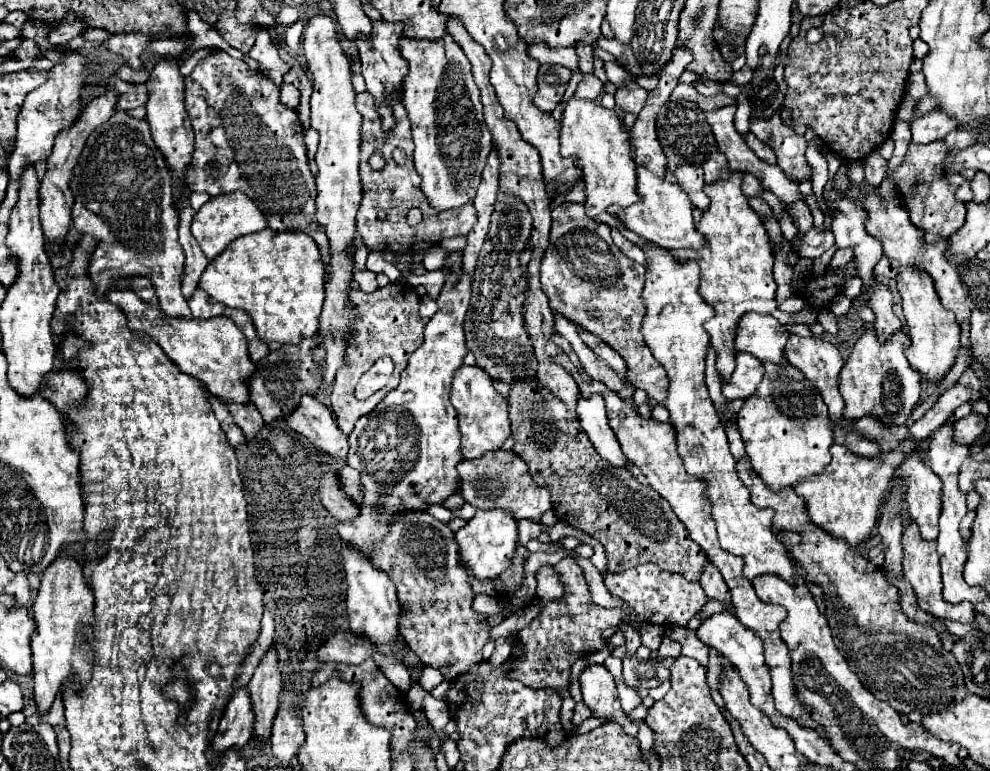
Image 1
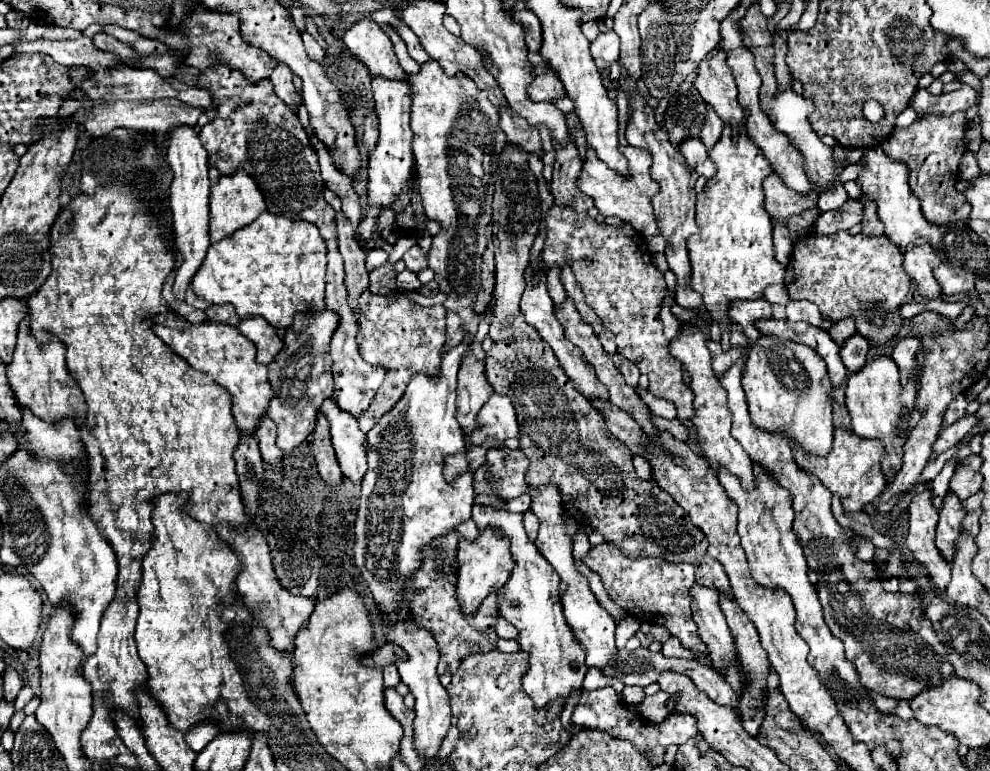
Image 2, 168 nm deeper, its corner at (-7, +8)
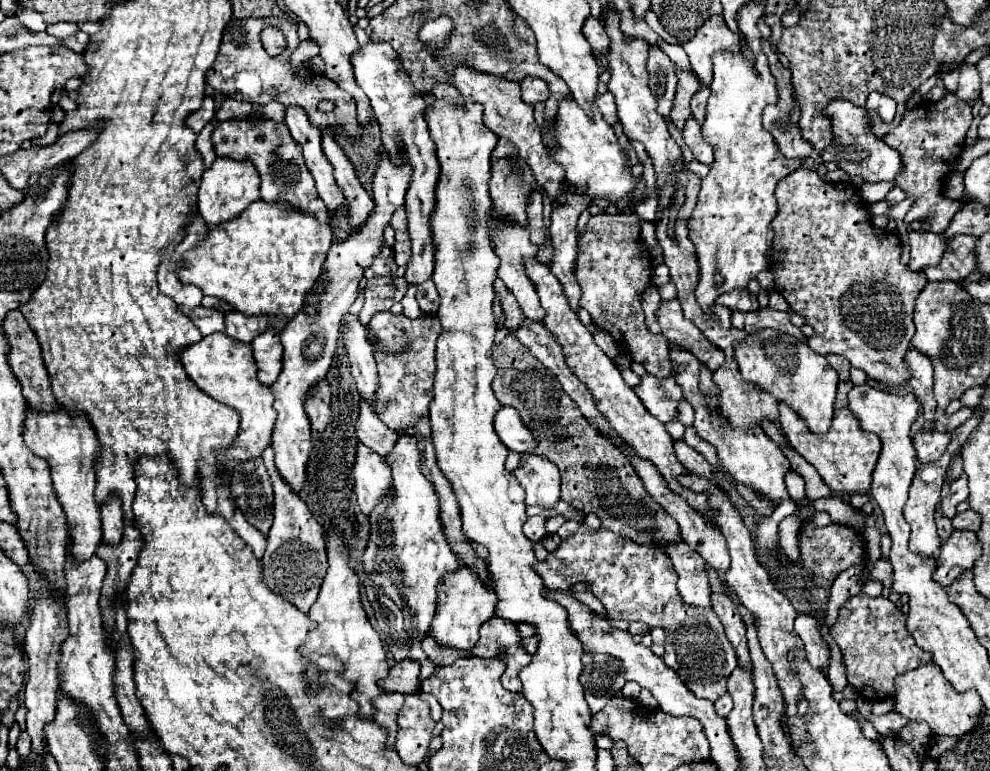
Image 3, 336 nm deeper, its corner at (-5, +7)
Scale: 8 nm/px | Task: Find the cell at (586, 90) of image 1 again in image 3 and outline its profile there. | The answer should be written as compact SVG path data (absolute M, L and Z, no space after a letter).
M589 15L587 21L585 21L585 25L583 25L583 35L585 35L585 39L589 41L589 45L591 45L593 51L601 51L601 53L607 51L607 47L609 47L609 37L605 35L605 29L603 29L601 19Z

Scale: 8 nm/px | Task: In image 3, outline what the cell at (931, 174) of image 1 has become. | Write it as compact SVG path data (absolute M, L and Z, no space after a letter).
M947 91L945 97L939 101L921 101L917 107L907 109L903 121L891 129L883 141L901 153L903 173L897 175L897 185L915 199L911 211L905 215L905 223L911 225L913 221L925 217L925 227L937 233L943 233L945 227L951 223L953 215L963 207L961 201L951 201L943 195L943 177L955 171L957 155L963 151L963 141L967 129L973 121L971 105L955 97L955 93Z

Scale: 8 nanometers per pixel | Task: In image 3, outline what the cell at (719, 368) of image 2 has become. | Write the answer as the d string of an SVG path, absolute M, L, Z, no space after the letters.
M677 299L661 301L655 315L657 315L657 321L661 325L663 337L667 337L669 341L689 349L711 371L717 371L717 367L723 365L723 361L725 361L723 351L717 351L717 347L713 347L705 339L705 335L701 335L699 327L693 321L683 317L683 309L677 303Z

